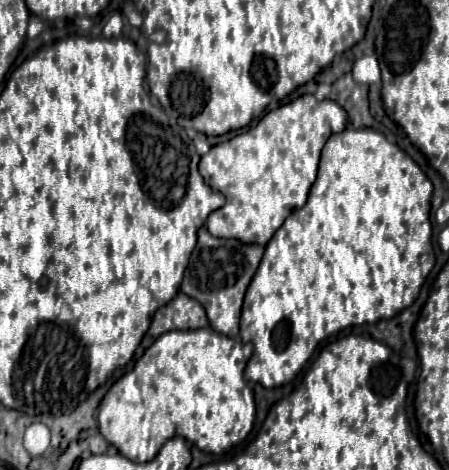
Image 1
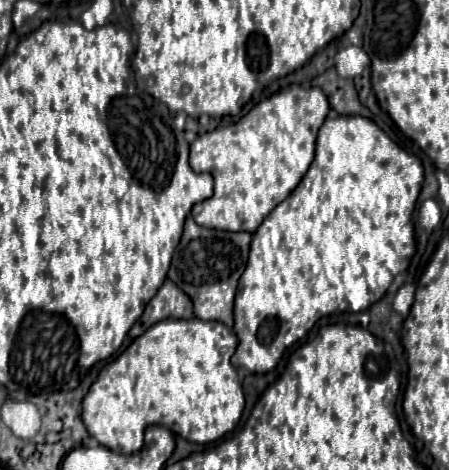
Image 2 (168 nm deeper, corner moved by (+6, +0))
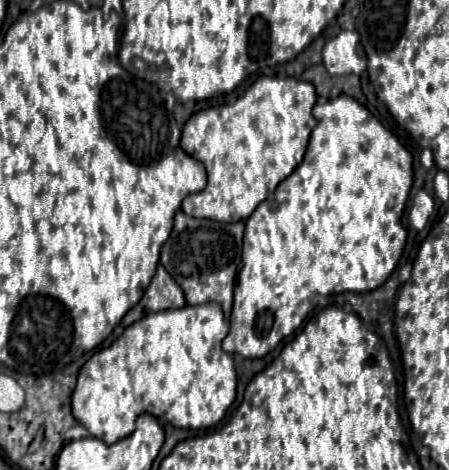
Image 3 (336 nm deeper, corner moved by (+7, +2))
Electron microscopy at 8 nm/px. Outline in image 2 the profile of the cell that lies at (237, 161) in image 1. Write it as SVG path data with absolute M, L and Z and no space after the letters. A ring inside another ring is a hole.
M290 86L258 102L238 122L198 136L190 146L190 166L194 172L216 172L216 192L192 208L192 218L206 228L254 234L266 214L304 178L314 160L316 132L328 112L330 104L320 88Z

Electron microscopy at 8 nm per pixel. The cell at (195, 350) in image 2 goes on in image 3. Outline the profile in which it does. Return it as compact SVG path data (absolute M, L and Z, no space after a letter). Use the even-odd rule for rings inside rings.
M217 302L183 306L175 310L149 312L143 318L133 322L125 332L109 346L95 352L79 370L77 386L71 394L71 408L75 420L79 420L91 436L113 444L129 436L135 428L139 414L151 412L159 422L171 424L177 428L211 428L223 420L227 408L235 400L235 364L231 354L225 354L221 340L227 336L229 324L223 318L223 310Z

